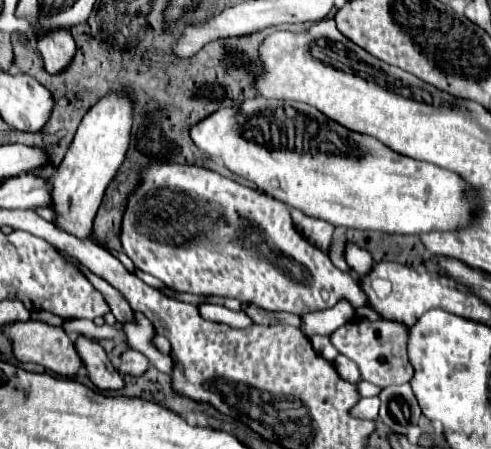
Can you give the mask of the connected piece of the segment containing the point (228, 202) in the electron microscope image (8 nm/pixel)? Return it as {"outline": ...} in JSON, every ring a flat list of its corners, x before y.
{"outline":[[145,166,137,190,129,194,119,240,137,270,159,278,165,286,179,292,237,298,239,302,257,304,271,312,289,312,297,316,333,308,341,300,347,300,355,310,369,306,369,298,361,288,359,278,353,278,351,272,339,270,325,252,303,238,293,226,283,202,201,166]]}

